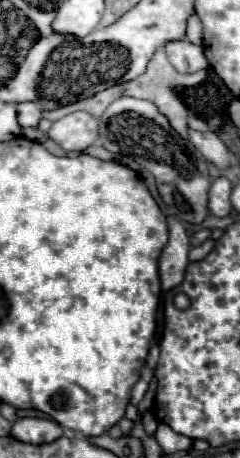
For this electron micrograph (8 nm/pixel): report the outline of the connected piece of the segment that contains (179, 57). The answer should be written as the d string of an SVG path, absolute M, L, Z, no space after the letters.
M168 42L164 46L166 56L170 64L186 74L186 72L198 72L198 70L208 70L208 60L204 56L204 48L192 42Z

